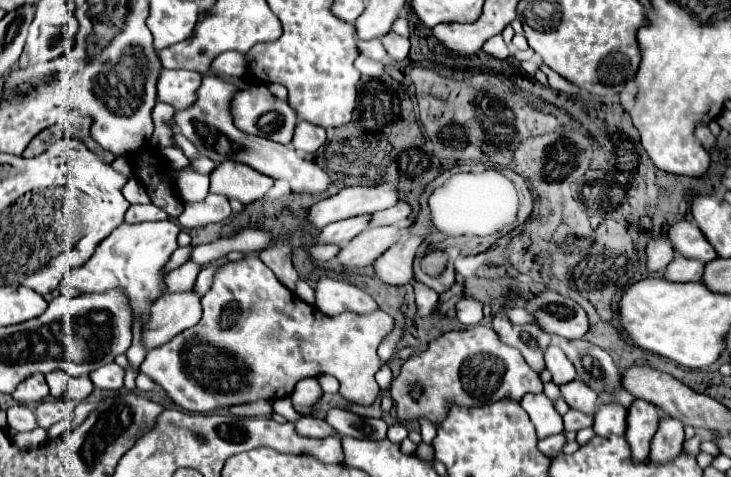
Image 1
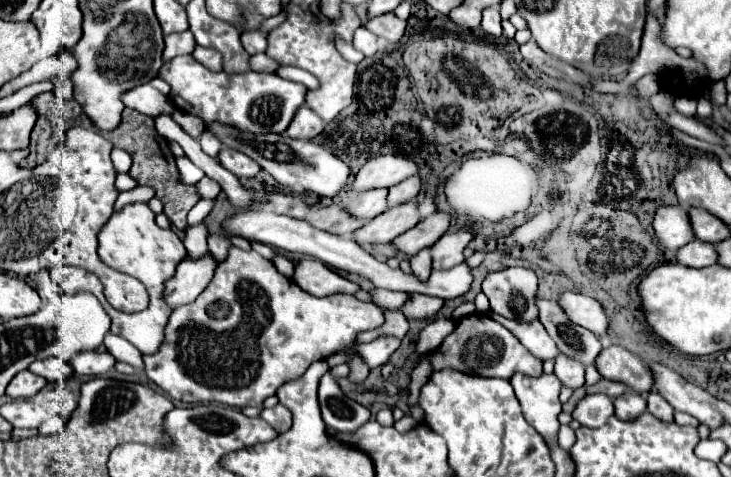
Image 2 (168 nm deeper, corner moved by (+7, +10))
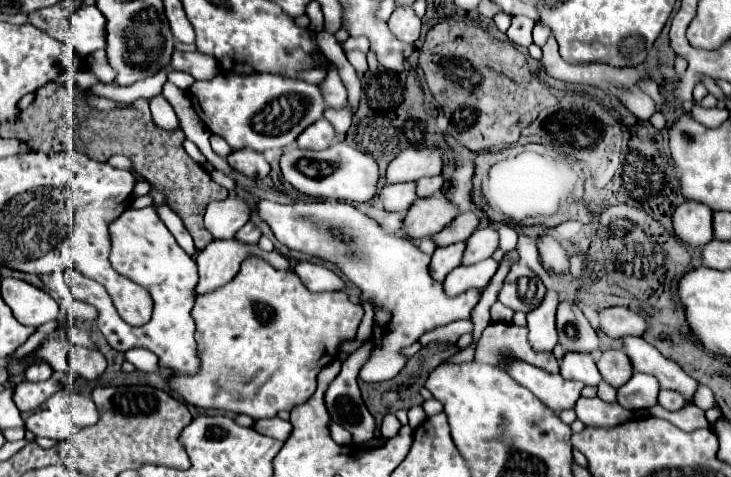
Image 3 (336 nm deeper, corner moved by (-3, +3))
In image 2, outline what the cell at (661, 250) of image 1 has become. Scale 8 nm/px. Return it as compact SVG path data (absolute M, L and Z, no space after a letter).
M660 207L654 217L654 235L664 249L676 251L694 239L686 207Z

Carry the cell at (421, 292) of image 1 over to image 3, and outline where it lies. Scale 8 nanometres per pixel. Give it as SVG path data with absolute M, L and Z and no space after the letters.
M456 242L452 246L436 248L436 252L432 254L432 262L430 262L432 278L442 282L448 272L452 272L456 266L460 266L464 248L466 248L466 242Z

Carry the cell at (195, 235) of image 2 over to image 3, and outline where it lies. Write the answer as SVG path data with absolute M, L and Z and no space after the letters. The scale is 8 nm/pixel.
M240 196L210 202L204 216L206 230L210 230L216 240L234 238L236 232L250 220L250 214L252 208Z

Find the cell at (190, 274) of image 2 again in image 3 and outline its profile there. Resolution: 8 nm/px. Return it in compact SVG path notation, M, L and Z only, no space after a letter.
M236 238L232 240L212 240L202 252L196 256L200 282L196 286L196 294L206 294L216 290L218 286L232 280L240 268L240 264L248 256L264 258L278 270L288 270L288 260L276 250L264 252L258 244L244 244Z

